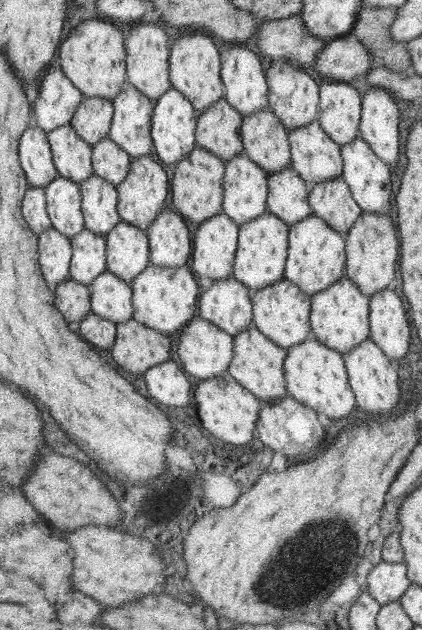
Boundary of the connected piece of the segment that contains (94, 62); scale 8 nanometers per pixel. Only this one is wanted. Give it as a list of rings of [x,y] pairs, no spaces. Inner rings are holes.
[[[84,21],[71,29],[62,44],[56,62],[84,97],[101,97],[112,101],[120,95],[126,81],[127,48],[124,47],[122,33],[110,21]]]

